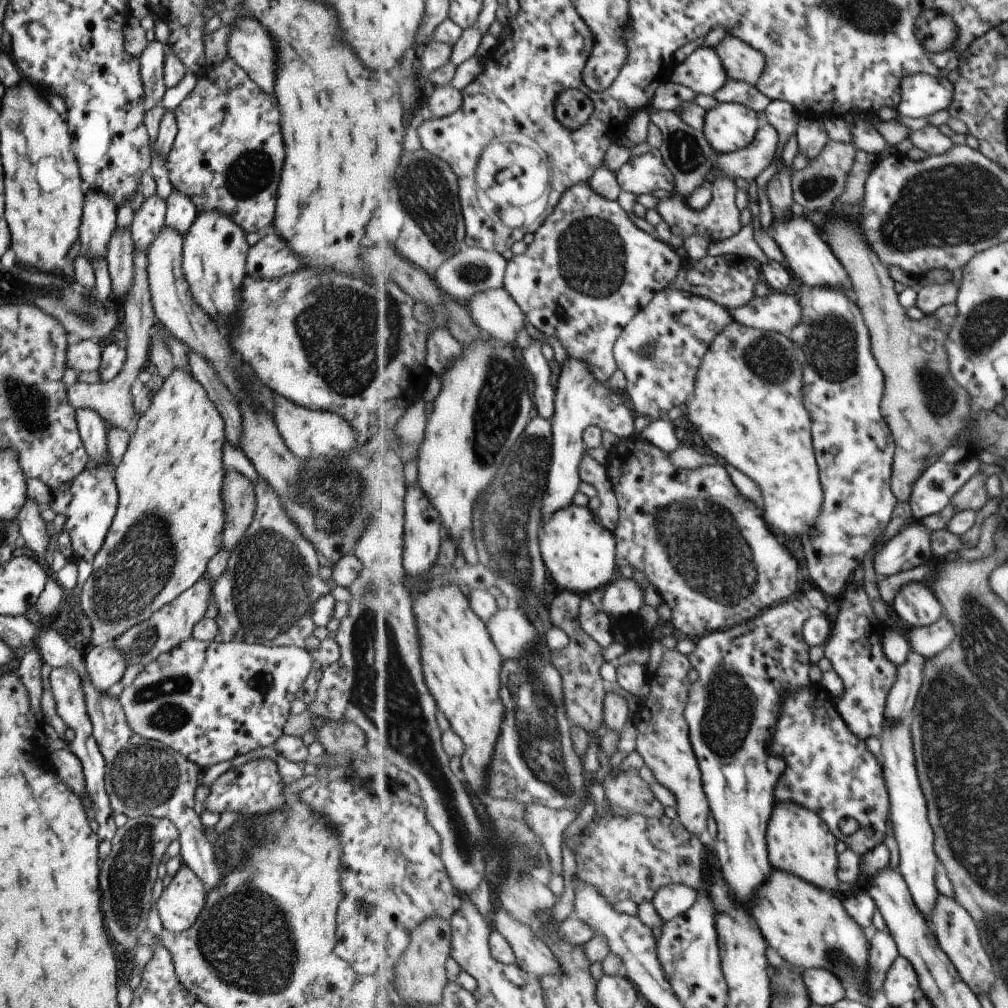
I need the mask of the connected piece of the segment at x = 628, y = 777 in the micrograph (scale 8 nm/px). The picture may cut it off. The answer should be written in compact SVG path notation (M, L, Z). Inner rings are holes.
M630 769L616 778L609 775L602 786L606 807L611 808L616 815L642 814L653 818L664 815L665 806L657 800L649 784L639 776L638 770Z

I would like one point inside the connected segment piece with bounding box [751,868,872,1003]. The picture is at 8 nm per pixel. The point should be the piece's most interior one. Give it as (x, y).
(809, 926)

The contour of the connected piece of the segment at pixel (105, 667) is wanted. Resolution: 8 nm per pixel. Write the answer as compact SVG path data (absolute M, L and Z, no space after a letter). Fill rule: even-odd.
M112 645L85 649L83 657L89 680L102 693L119 682L126 667L121 653Z

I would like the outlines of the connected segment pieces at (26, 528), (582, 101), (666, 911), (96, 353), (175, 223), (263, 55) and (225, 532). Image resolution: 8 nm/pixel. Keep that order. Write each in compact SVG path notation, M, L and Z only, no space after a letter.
M26 496L15 521L18 524L18 534L23 538L23 544L33 552L35 559L43 563L49 539L45 536L46 530L40 517L40 506Z
M579 89L563 91L557 99L557 118L574 131L587 124L593 113L593 100Z
M675 883L660 888L652 901L664 922L685 914L695 906L698 896L698 889Z
M71 339L66 346L65 362L66 368L81 370L85 372L93 372L99 366L102 346L99 341L89 339L82 341L81 339Z
M170 189L164 201L166 206L164 224L177 229L183 236L196 215L194 204L177 189Z
M237 17L227 36L227 55L263 92L273 92L273 44L253 17Z
M225 471L222 505L224 527L221 531L221 546L227 552L231 552L253 520L256 511L254 484L237 471Z

